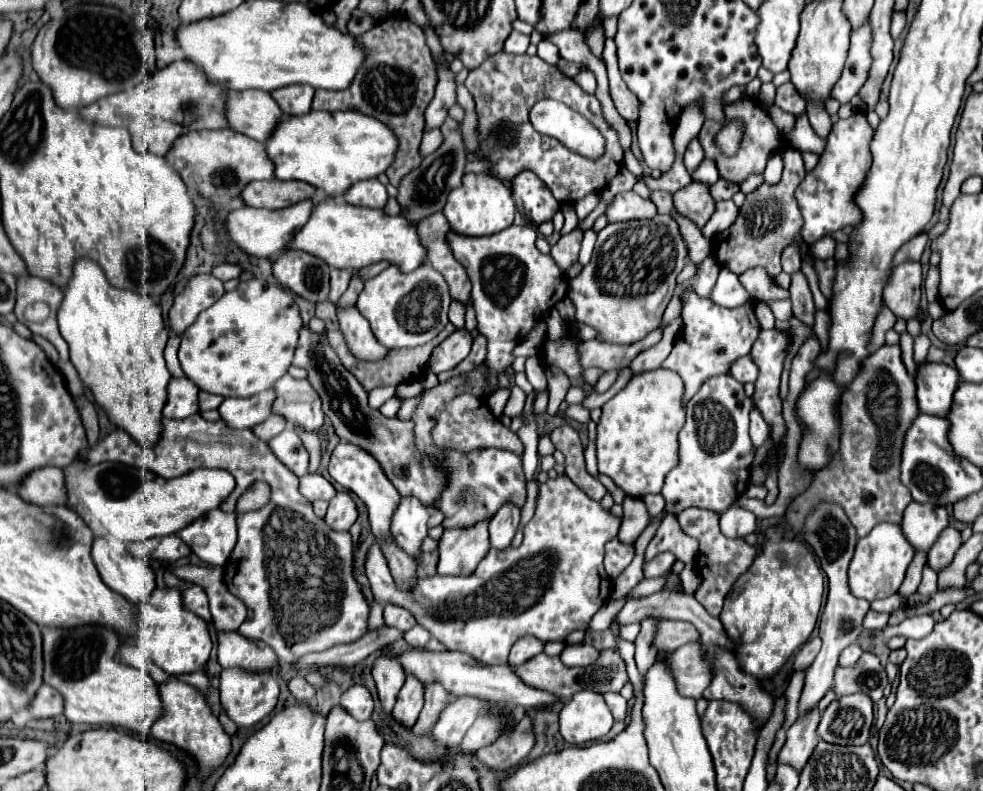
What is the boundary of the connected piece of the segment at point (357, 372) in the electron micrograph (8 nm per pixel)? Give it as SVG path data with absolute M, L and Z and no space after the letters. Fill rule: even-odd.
M448 324L432 342L428 342L428 344L424 344L424 346L416 346L416 348L400 348L400 350L388 350L388 354L382 358L382 360L376 360L376 362L366 362L366 360L358 360L352 352L350 352L350 348L348 348L348 344L346 344L346 340L344 340L344 336L342 336L342 332L328 332L326 336L328 336L328 342L330 342L330 346L334 348L334 352L338 354L338 358L340 358L340 362L344 364L344 368L346 370L350 370L356 378L358 378L358 382L370 392L370 390L374 390L374 388L378 388L378 386L398 386L398 384L404 384L404 382L412 382L412 380L420 380L424 374L426 374L426 364L428 364L428 358L430 358L430 354L432 354L432 350L446 338L446 336L450 336L454 332L454 326L452 324Z

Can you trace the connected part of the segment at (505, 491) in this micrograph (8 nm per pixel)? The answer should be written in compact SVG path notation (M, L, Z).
M476 450L472 458L448 454L448 462L450 466L460 466L460 470L456 470L452 486L444 490L440 506L436 506L446 516L442 522L444 528L462 528L478 520L492 518L504 502L518 502L518 506L524 506L526 482L522 474L522 458L516 458L516 454L508 454L506 450Z

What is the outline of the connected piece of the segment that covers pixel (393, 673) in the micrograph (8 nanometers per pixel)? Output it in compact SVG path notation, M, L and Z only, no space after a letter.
M382 654L380 658L374 660L372 678L376 682L378 698L382 702L382 708L384 708L386 714L390 714L392 706L396 702L396 694L398 694L400 686L404 684L406 672L404 672L404 668L402 668L402 664L398 660L394 660L388 654Z

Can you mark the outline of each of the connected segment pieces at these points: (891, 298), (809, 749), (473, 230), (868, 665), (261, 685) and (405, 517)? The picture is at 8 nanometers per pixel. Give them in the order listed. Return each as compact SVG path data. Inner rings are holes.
M904 262L892 270L892 278L884 288L884 300L888 308L908 320L916 316L922 294L922 268L920 262Z
M812 710L812 714L806 714L804 718L798 718L788 730L786 744L778 752L776 764L788 764L794 770L802 772L802 768L806 766L808 758L812 756L816 744L820 742L820 738L816 736L818 722L820 722L818 710Z
M466 174L462 186L448 194L444 216L450 222L450 228L464 236L488 236L508 228L514 222L516 206L510 190L490 174Z
M864 652L856 666L842 668L838 666L834 672L834 694L836 698L848 696L854 692L864 692L872 698L872 702L878 702L882 698L882 692L888 684L886 672L880 664L880 660L872 652Z
M238 668L232 670L224 670L220 676L220 704L224 708L224 712L228 714L230 720L236 722L236 726L240 728L248 728L258 724L262 718L266 718L278 700L278 680L282 676L280 674L244 674Z
M402 498L392 518L392 534L396 544L414 560L422 556L420 546L428 536L428 518L430 512L424 510L424 506L420 506L414 498Z

